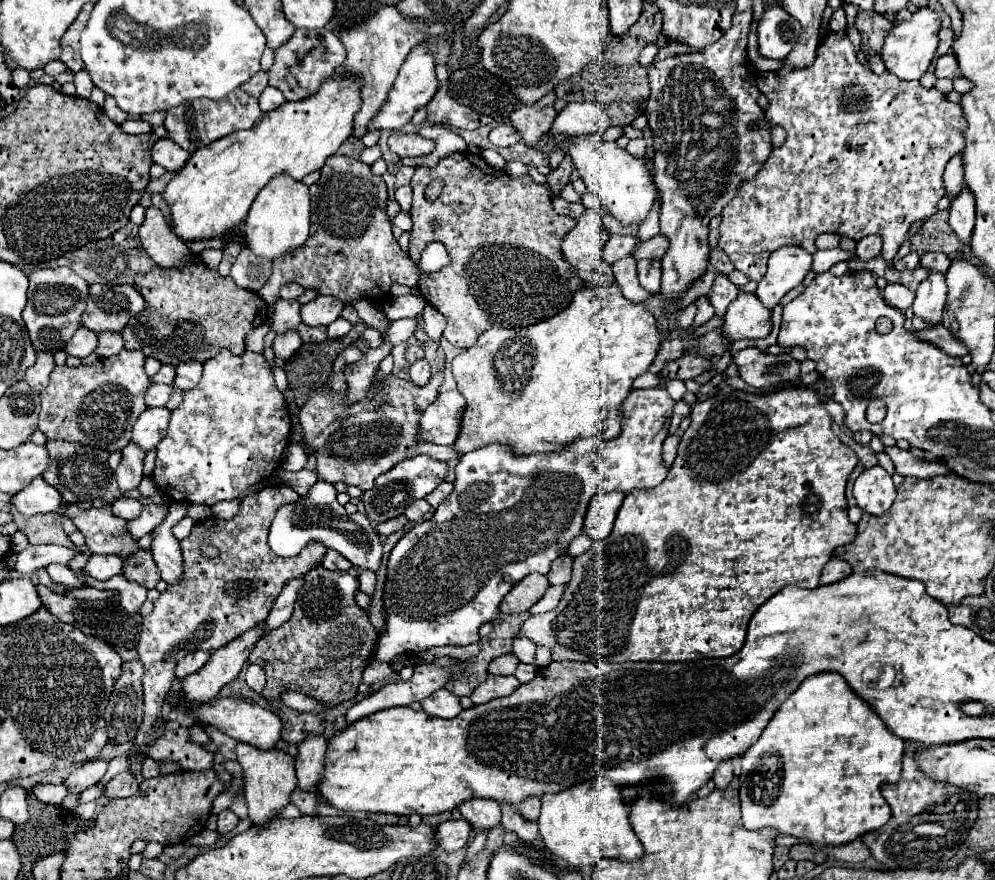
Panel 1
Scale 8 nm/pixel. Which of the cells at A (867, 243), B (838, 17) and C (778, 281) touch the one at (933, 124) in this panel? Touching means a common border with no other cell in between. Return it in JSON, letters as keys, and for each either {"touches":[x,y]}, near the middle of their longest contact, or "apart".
{"A":{"touches":[878,236]},"B":{"touches":[837,31]},"C":{"touches":[769,256]}}

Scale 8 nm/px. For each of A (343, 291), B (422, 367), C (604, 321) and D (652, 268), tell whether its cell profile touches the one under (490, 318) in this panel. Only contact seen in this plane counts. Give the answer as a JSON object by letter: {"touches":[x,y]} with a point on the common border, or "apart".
{"A":{"touches":[422,253]},"B":"apart","C":{"touches":[526,325]},"D":"apart"}

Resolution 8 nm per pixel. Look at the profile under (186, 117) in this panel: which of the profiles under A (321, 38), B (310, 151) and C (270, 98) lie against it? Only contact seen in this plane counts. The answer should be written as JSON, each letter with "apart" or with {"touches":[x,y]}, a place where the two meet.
{"A":{"touches":[267,78]},"B":{"touches":[228,135]},"C":{"touches":[258,100]}}

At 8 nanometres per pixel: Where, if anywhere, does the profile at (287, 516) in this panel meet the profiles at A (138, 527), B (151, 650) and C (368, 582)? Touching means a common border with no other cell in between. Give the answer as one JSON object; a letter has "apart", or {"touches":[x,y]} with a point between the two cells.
{"A":"apart","B":{"touches":[302,549]},"C":{"touches":[367,569]}}

